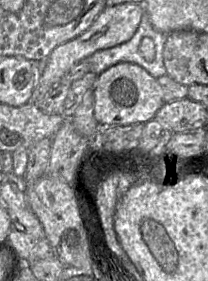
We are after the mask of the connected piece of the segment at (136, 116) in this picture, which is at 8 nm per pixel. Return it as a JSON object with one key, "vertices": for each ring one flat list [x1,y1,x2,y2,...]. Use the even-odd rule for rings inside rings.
{"vertices":[[120,62,103,71,94,84,94,115,100,124,130,125,147,123,165,104,163,90,156,78,141,66]]}

